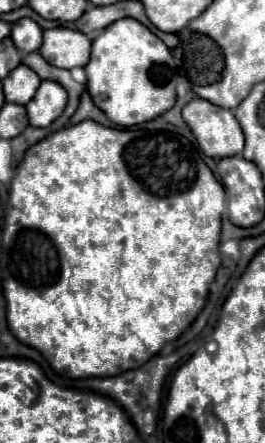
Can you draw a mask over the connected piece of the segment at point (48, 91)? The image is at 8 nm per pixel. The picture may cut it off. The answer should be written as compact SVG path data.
M43 80L37 90L37 96L33 96L33 100L25 106L29 124L37 128L47 128L55 118L61 116L65 104L67 104L65 88L61 88L57 82Z

